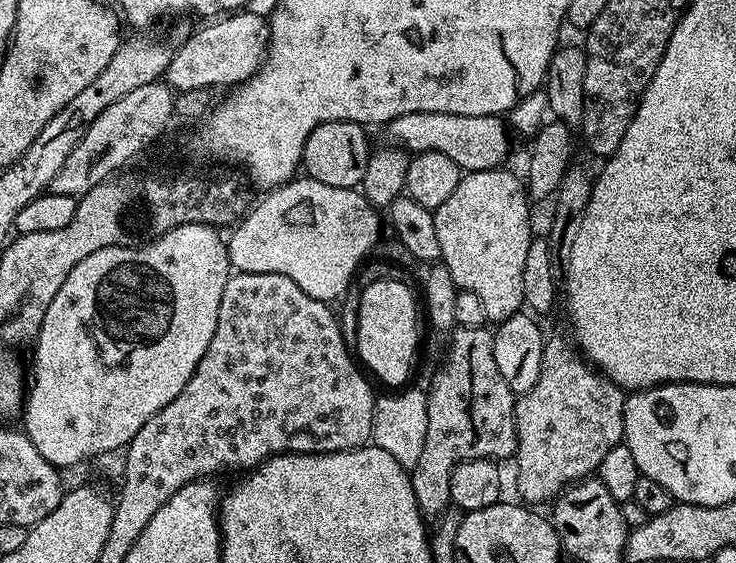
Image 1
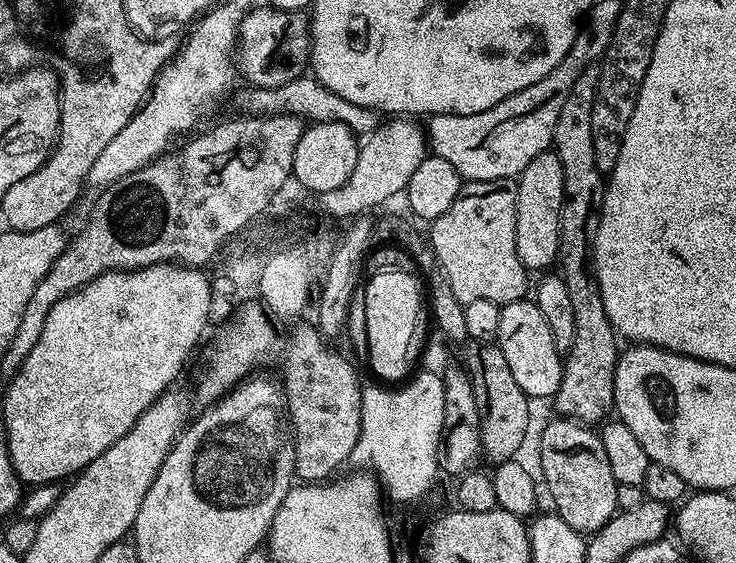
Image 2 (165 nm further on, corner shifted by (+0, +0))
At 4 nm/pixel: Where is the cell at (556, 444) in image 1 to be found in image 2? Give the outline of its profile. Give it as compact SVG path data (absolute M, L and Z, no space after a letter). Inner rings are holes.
M593 66L582 70L582 78L574 82L570 98L566 98L566 103L562 105L562 114L558 114L558 122L552 135L552 148L562 162L564 179L558 272L566 282L566 290L570 290L570 306L574 310L574 342L563 357L564 373L554 403L561 417L578 420L589 426L599 425L613 411L614 370L618 359L618 347L616 348L618 334L612 329L612 323L606 314L606 306L602 306L602 294L598 290L595 275L590 267L592 234L598 219L600 203L604 201L606 183L605 177L596 169L594 138L590 130L590 114L594 110L599 77L599 67Z

